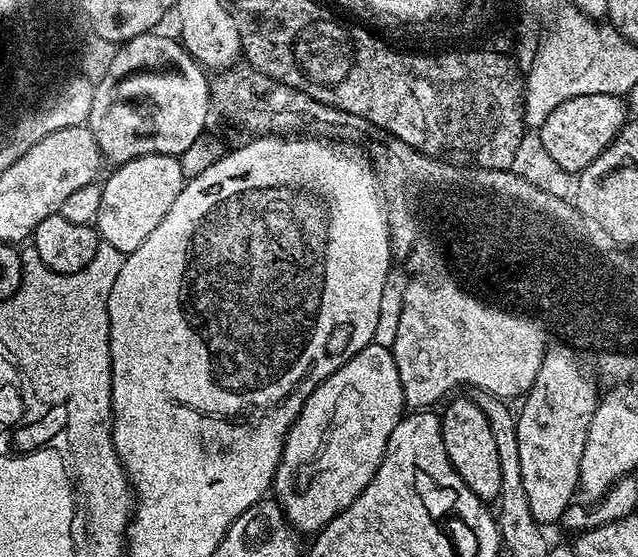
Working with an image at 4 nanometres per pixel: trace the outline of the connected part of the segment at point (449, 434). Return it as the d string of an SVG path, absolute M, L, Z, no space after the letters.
M471 398L465 400L451 399L446 409L441 409L442 437L444 450L460 478L476 494L487 502L497 501L501 488L501 474L499 455L496 452L495 439L488 424L485 412Z

